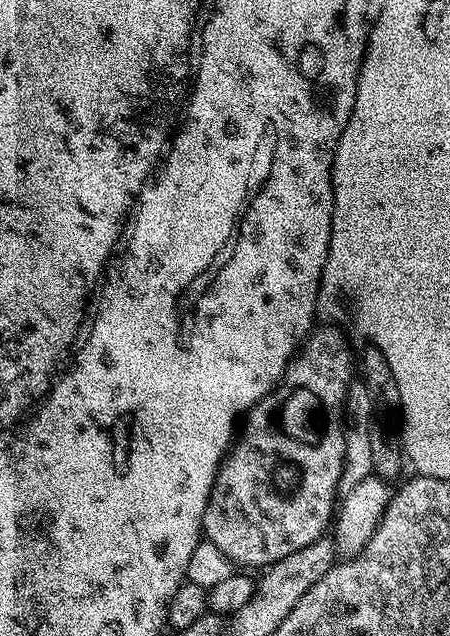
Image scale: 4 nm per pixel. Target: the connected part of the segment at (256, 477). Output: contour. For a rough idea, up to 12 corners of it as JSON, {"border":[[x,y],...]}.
{"border":[[300,344],[247,410],[202,536],[232,566],[328,532],[357,369]]}

